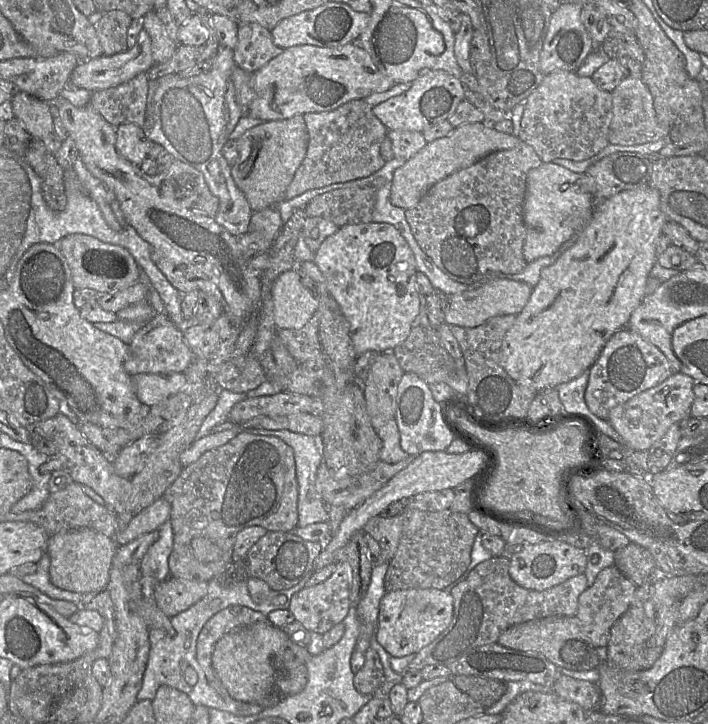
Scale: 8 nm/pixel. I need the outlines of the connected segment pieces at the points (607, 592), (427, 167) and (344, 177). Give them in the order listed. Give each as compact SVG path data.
M613 565L600 571L594 583L580 594L575 617L579 620L582 631L595 648L606 647L612 626L629 608L636 588L637 587Z
M486 121L483 123L465 123L455 127L447 136L427 143L403 166L394 171L390 202L393 206L404 210L413 208L427 190L437 182L461 169L472 166L491 153L512 149L521 142L518 136L498 132L492 128L492 124Z
M364 99L351 100L334 110L326 112L305 113L303 117L308 132L307 151L286 189L285 199L290 200L311 189L368 177L381 169L386 163L380 154L380 146L387 136L388 129L373 114L372 107Z

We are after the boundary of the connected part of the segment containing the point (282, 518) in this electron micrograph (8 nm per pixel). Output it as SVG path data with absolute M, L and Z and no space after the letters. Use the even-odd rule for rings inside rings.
M246 430L184 467L163 496L171 504L170 520L174 535L169 556L170 576L197 581L215 578L233 561L236 535L247 527L293 532L298 526L295 468L293 449L283 440ZM196 537L206 537L215 542L222 551L222 557L209 563L198 561L191 549L191 541Z

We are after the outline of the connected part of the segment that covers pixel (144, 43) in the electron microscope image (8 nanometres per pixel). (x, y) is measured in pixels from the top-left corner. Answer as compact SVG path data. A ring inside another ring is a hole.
M142 29L134 47L111 56L80 60L71 73L68 86L90 92L104 90L126 83L154 65L151 39Z

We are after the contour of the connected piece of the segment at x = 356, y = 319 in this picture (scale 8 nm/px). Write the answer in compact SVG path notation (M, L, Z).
M370 222L339 227L320 244L313 262L326 279L328 294L337 302L349 324L357 356L370 350L392 352L408 337L421 306L416 282L417 268L412 250L393 225Z

